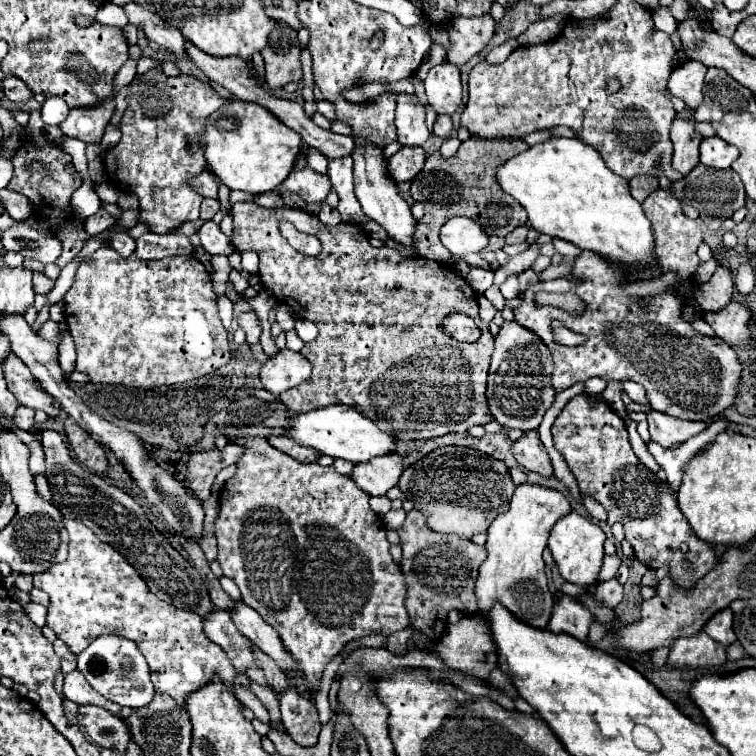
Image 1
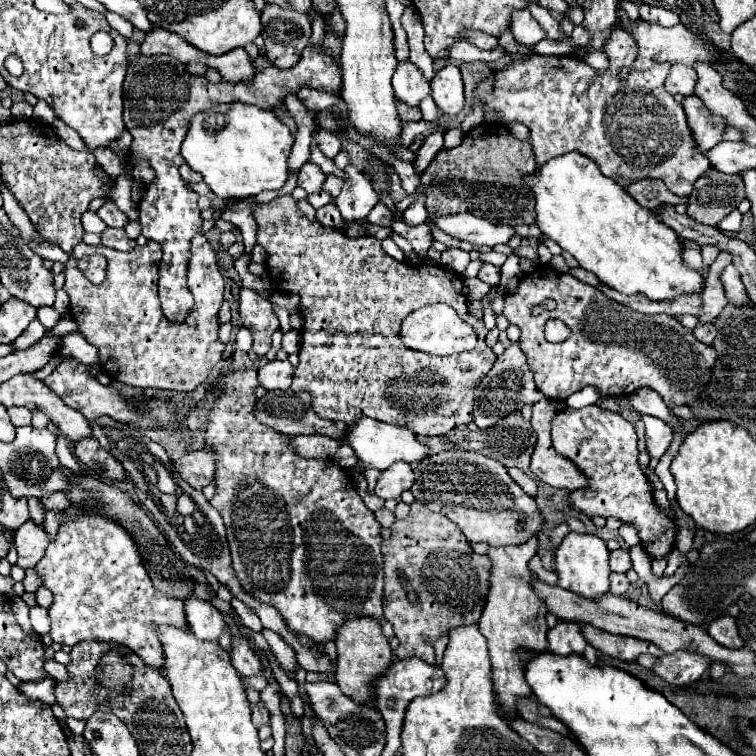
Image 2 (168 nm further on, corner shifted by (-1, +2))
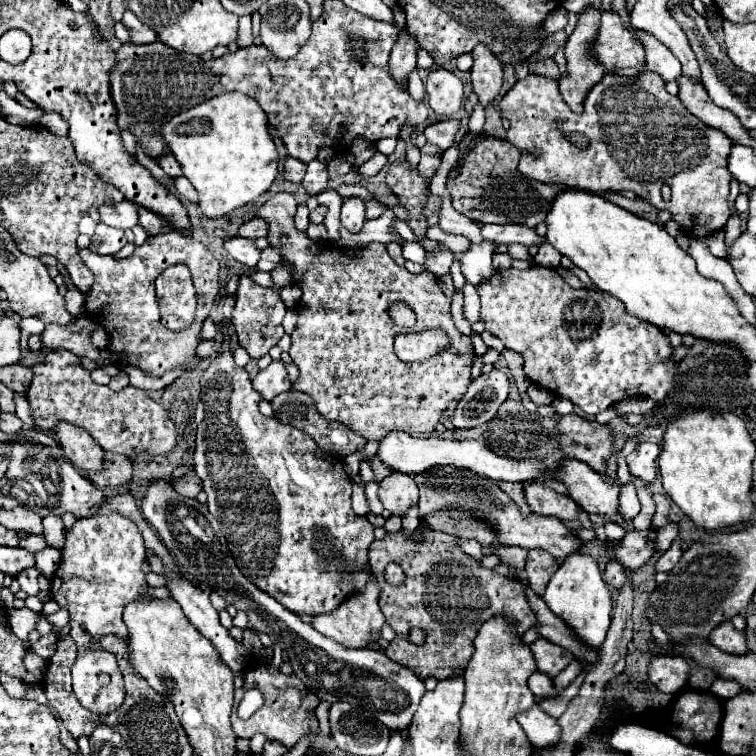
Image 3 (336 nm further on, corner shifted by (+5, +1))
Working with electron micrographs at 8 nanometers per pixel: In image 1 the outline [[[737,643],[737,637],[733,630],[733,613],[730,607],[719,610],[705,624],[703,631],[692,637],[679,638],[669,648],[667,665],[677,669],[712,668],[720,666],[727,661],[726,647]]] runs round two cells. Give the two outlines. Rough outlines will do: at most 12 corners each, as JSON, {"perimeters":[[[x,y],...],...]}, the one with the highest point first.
{"perimeters":[[[730,607],[714,614],[706,632],[724,647],[737,643]],[[706,632],[679,638],[667,665],[712,668],[727,661],[726,647]]]}

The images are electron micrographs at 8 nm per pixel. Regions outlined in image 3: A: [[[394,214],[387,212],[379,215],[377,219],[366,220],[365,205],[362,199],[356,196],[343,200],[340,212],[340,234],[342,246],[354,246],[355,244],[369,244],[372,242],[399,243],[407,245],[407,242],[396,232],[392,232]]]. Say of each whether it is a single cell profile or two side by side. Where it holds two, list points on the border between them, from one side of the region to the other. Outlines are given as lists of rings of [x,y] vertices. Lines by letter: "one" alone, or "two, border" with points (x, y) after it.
A: two, border (366, 220), (362, 229), (358, 232), (351, 232), (341, 227)

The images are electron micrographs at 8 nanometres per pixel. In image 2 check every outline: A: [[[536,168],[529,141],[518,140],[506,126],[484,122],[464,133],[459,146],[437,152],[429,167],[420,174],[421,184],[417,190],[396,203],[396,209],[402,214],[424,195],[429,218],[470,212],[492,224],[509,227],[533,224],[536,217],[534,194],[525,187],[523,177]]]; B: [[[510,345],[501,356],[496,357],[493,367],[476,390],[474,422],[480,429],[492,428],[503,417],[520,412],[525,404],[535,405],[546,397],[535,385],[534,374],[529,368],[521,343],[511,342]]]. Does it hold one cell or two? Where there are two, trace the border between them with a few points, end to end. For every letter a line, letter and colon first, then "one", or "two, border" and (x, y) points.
A: one
B: one

